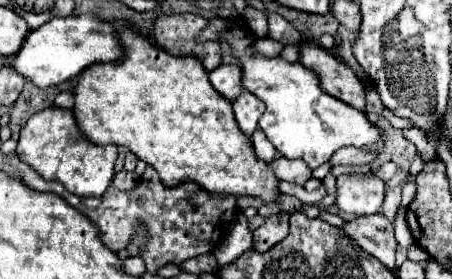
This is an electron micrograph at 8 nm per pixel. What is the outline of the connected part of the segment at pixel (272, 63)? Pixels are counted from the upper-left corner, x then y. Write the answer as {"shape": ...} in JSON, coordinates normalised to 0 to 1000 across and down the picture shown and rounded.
{"shape":[[[471,72],[436,129],[436,143],[485,143],[489,115],[502,122],[502,143],[515,165],[515,194],[533,215],[538,244],[538,308],[586,366],[586,401],[573,430],[573,459],[600,502],[600,516],[639,573],[670,573],[688,609],[723,581],[741,538],[759,523],[821,530],[834,509],[847,509],[847,466],[816,437],[808,401],[759,373],[750,351],[715,330],[706,272],[684,244],[670,244],[662,222],[639,229],[626,208],[582,208],[546,186],[551,151],[564,129],[542,93],[515,93],[502,72]]]}

